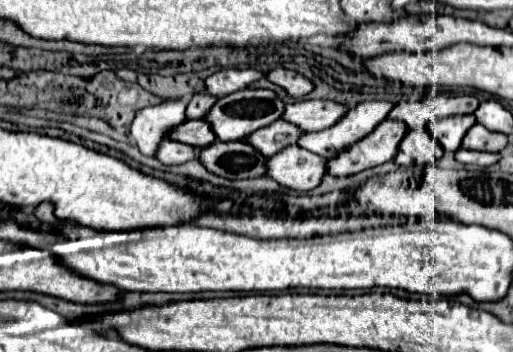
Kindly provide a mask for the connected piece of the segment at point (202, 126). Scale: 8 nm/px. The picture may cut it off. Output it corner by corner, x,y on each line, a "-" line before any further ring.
185,120
181,126
177,126
177,130
173,130
173,134
169,134
169,140
203,148
215,142
215,134
205,120

